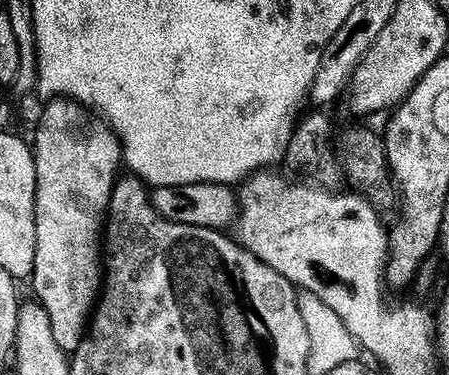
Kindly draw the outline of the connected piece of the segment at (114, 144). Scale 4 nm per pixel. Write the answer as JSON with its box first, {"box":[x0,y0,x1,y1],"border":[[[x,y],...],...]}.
{"box":[34,101,122,353],"border":[[[56,101],[52,107],[52,112],[48,115],[48,148],[42,151],[42,180],[38,192],[38,222],[42,236],[38,244],[38,262],[36,264],[36,273],[34,284],[36,283],[35,298],[46,309],[46,313],[52,322],[54,337],[58,345],[65,353],[81,350],[82,344],[86,339],[86,332],[90,327],[90,320],[98,307],[98,300],[102,295],[102,286],[100,282],[104,279],[104,267],[100,262],[104,259],[104,222],[108,219],[108,210],[112,207],[112,194],[116,191],[116,178],[122,171],[122,139],[119,134],[103,118],[97,117],[91,110],[85,109],[81,104],[75,101]]]}

